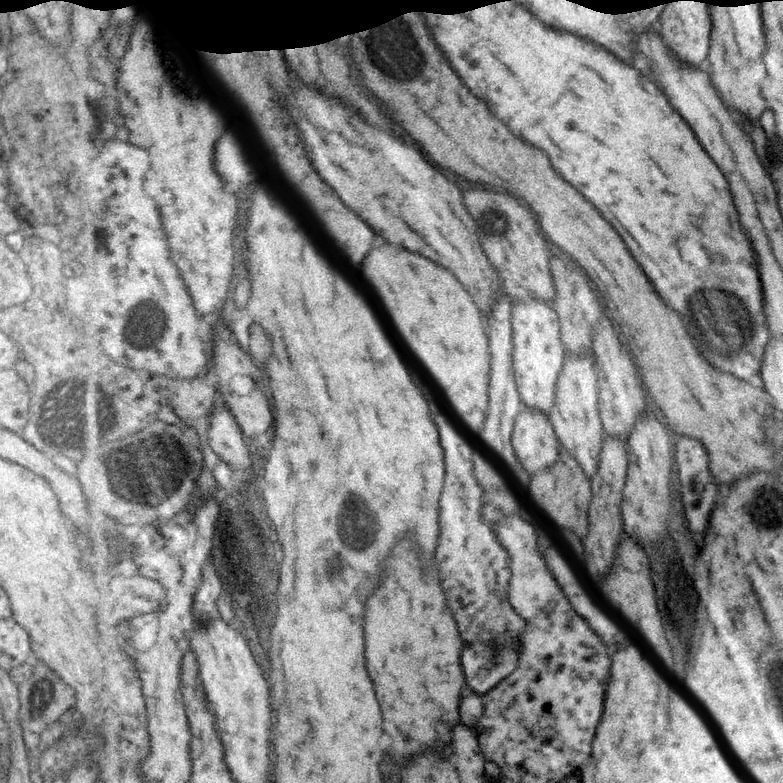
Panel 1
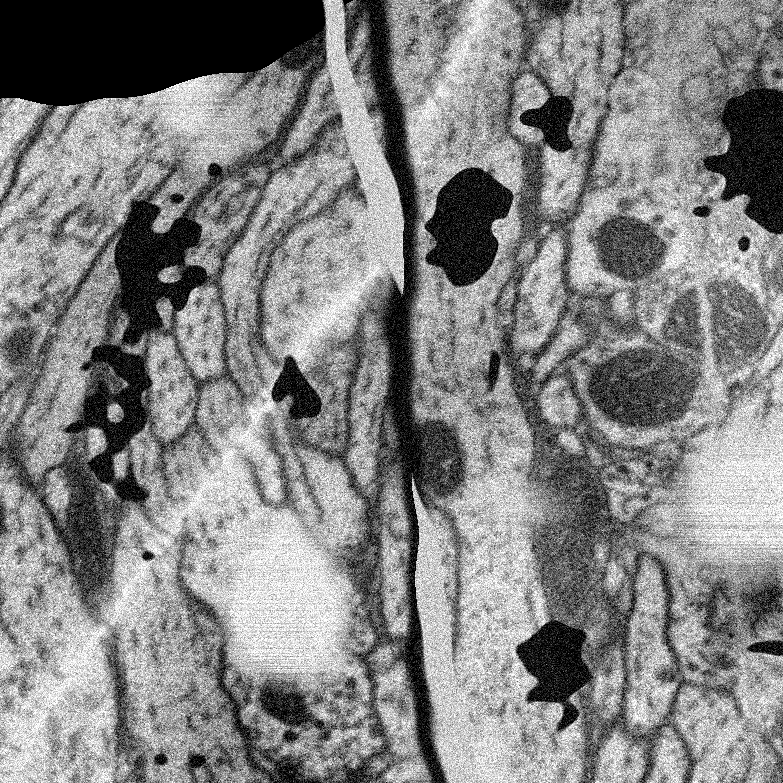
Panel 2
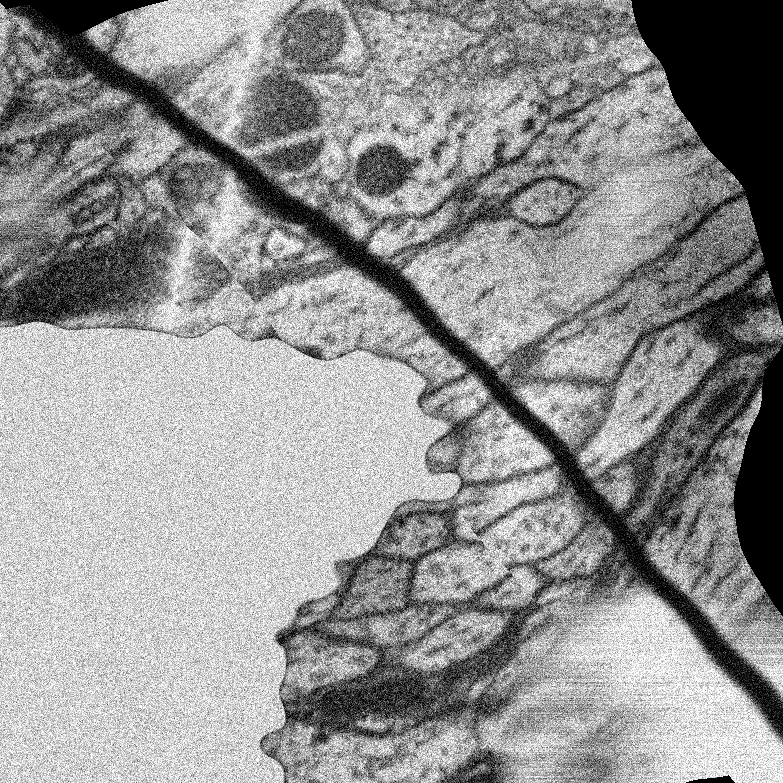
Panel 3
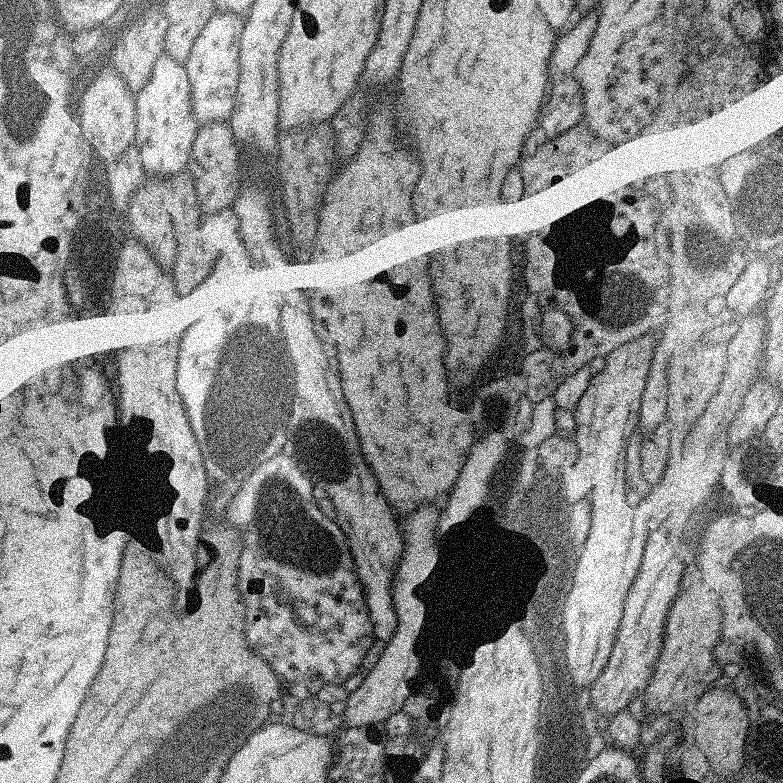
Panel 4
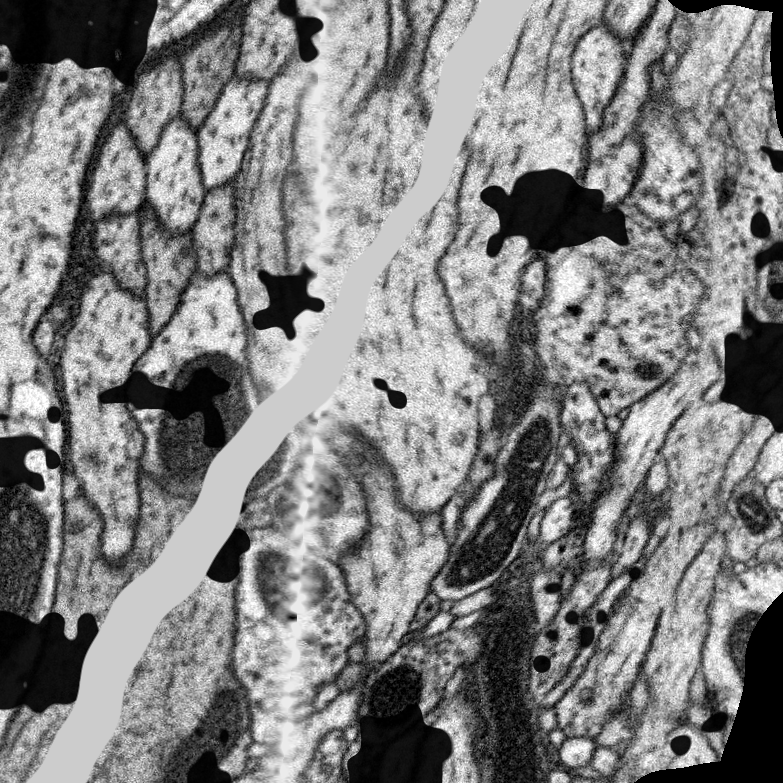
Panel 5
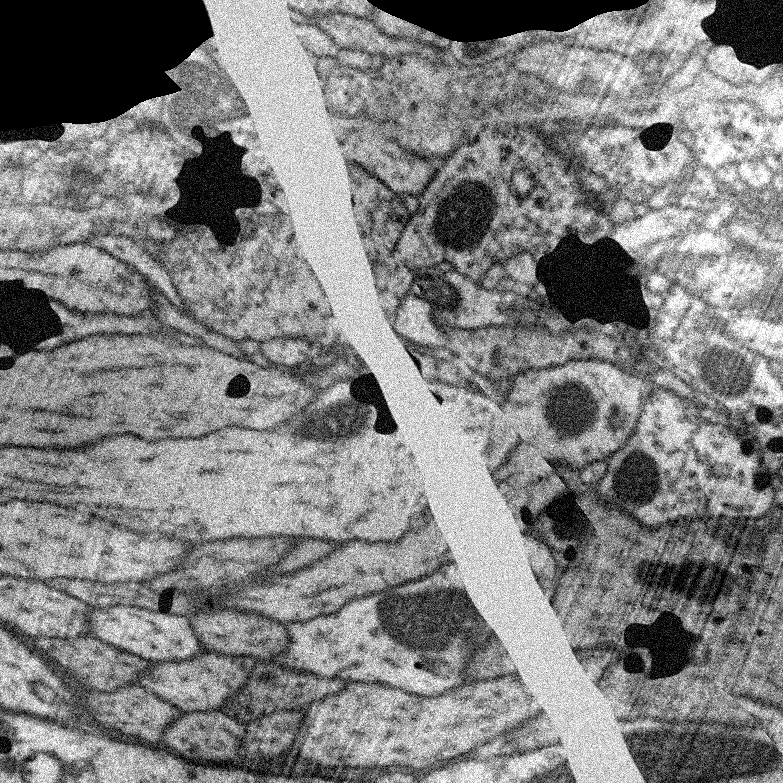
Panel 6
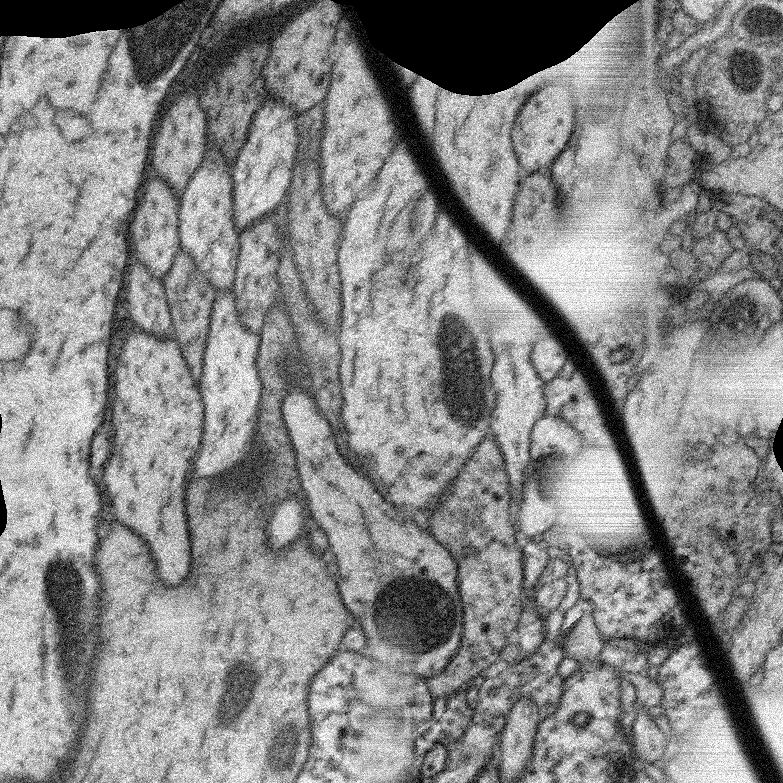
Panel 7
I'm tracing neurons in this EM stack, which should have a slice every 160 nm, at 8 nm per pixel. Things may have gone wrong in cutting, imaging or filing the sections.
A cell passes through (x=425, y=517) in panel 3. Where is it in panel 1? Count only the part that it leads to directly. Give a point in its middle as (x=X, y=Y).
(x=534, y=438)

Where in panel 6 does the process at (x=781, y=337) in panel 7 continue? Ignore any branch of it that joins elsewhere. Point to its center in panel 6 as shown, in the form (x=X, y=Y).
(x=310, y=36)

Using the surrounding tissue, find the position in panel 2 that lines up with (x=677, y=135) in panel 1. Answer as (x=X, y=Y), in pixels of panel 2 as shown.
(x=33, y=163)

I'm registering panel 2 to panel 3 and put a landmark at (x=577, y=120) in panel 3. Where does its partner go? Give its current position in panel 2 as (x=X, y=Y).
(x=607, y=50)

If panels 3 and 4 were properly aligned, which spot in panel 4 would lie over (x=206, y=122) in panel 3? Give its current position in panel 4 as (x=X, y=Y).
(x=693, y=328)

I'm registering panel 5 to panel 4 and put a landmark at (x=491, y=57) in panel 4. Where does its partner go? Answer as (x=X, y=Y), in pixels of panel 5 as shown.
(x=519, y=139)

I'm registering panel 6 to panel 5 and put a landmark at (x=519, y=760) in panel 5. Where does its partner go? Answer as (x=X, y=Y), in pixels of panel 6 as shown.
(x=778, y=223)

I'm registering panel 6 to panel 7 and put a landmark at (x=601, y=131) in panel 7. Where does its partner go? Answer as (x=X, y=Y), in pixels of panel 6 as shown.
(x=30, y=268)

